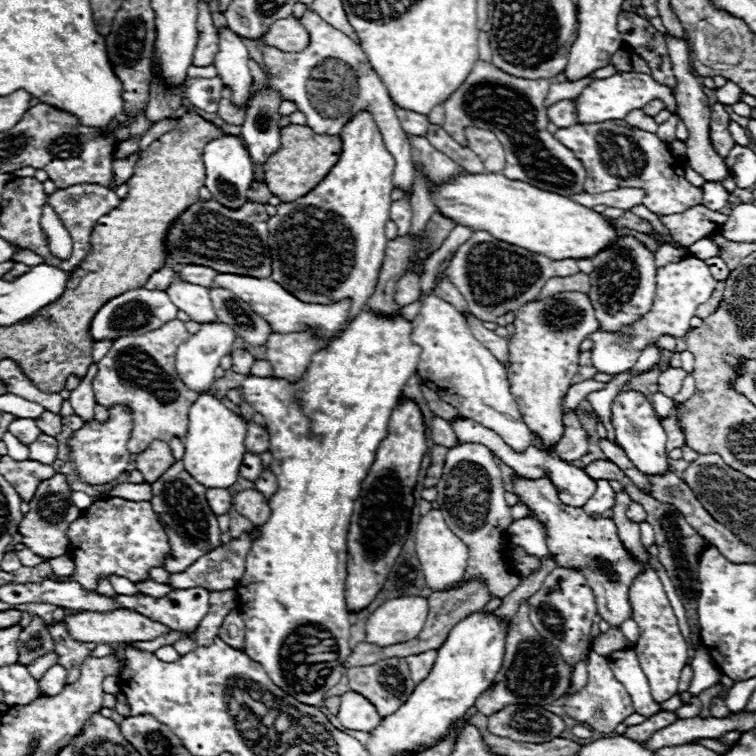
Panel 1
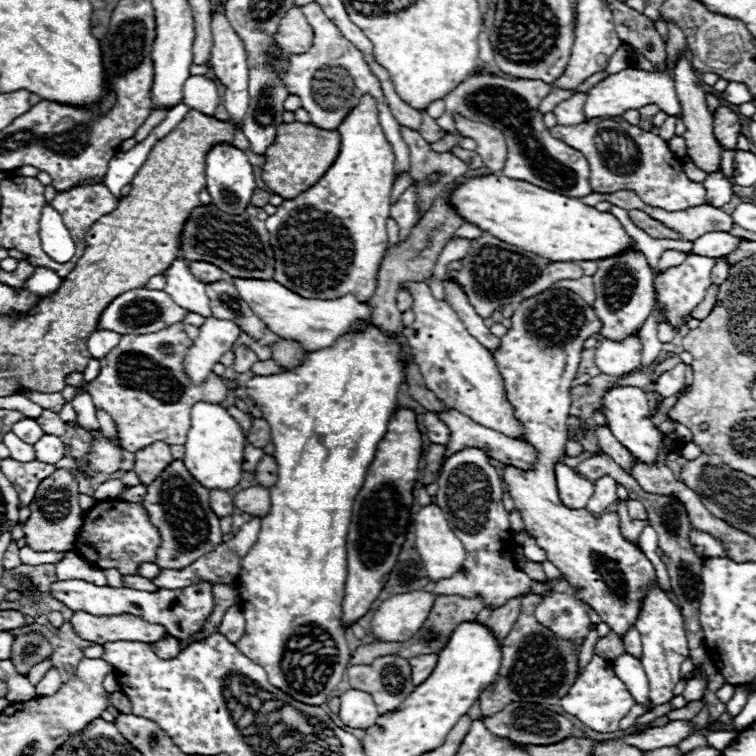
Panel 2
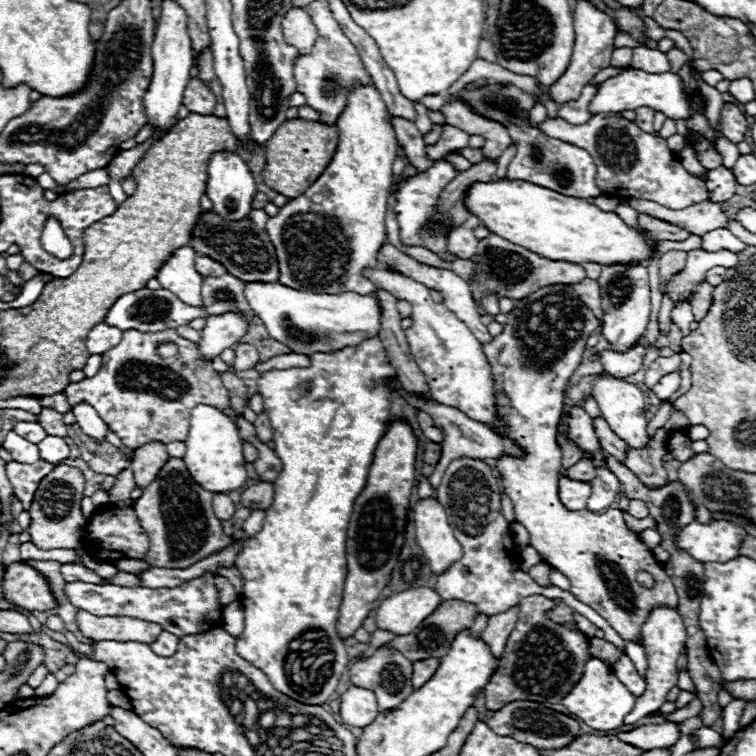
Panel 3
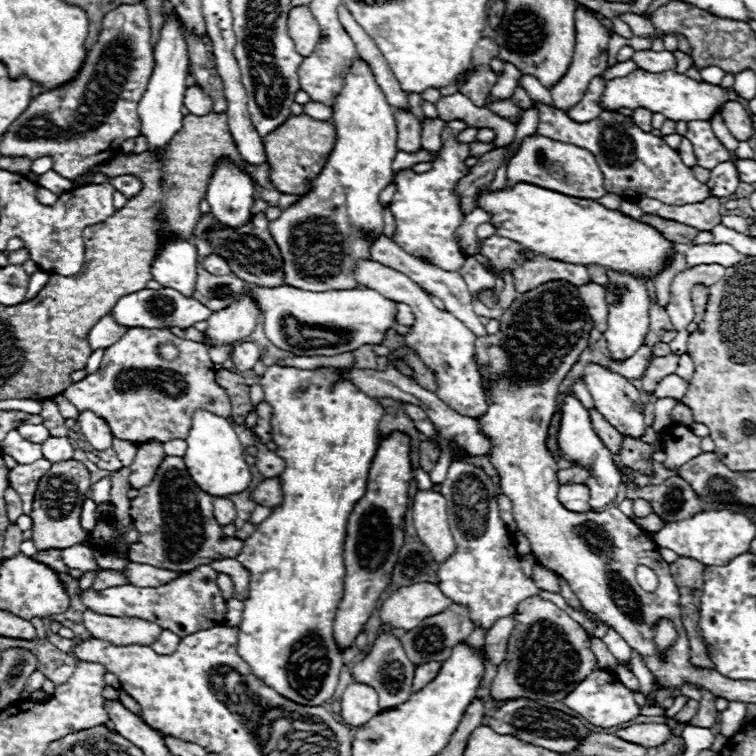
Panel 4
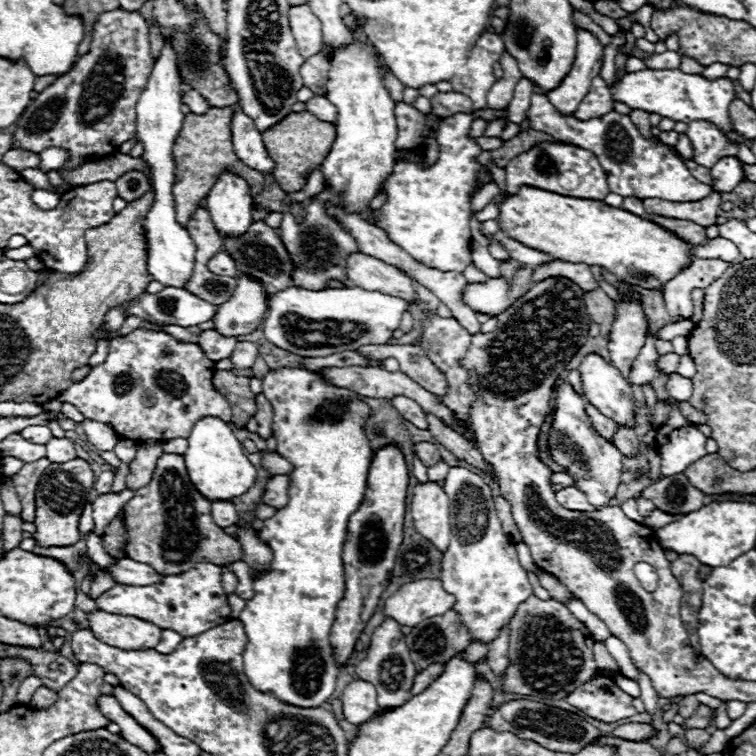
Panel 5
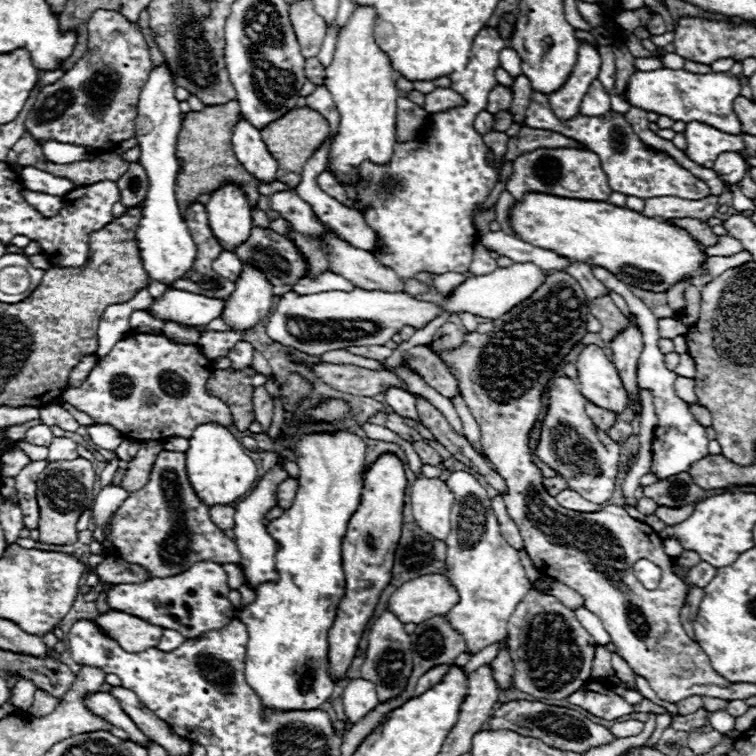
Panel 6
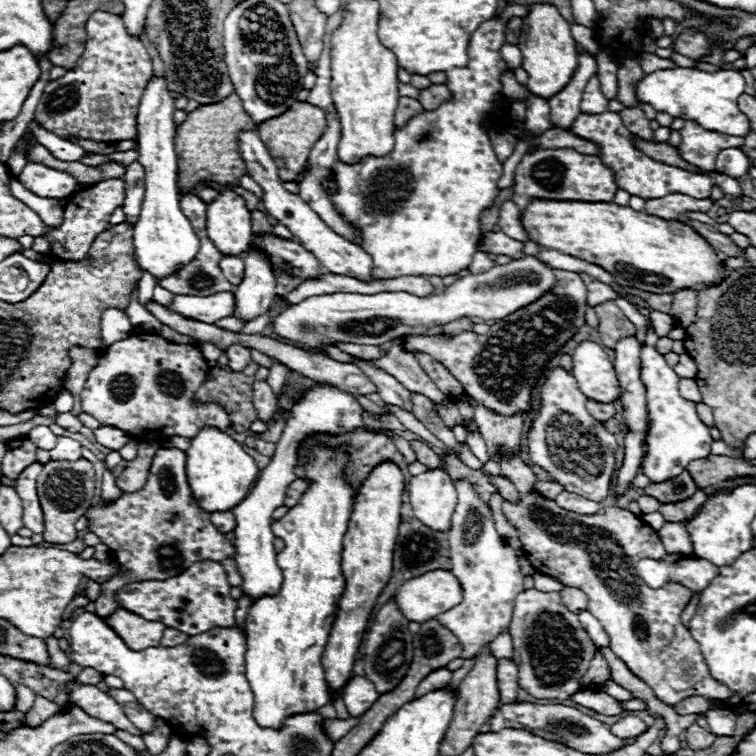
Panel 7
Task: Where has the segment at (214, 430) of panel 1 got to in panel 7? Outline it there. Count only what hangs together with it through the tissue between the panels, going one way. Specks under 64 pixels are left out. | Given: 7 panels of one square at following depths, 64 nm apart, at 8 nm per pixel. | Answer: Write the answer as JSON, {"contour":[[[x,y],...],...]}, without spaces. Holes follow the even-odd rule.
{"contour":[[[212,426],[202,428],[192,438],[192,444],[186,452],[188,452],[188,462],[186,462],[188,484],[194,492],[196,502],[206,512],[232,510],[238,502],[242,502],[248,496],[260,472],[256,462],[244,452],[242,444],[238,444],[226,432],[220,432],[218,428],[212,428]]]}

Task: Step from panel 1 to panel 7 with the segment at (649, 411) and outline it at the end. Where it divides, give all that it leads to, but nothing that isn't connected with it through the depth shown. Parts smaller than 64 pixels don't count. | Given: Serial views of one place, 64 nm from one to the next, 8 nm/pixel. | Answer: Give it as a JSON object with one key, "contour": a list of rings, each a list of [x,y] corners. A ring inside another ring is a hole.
{"contour":[[[580,342],[572,354],[572,376],[578,382],[578,388],[590,400],[602,404],[614,404],[620,400],[620,384],[604,348],[596,342]]]}

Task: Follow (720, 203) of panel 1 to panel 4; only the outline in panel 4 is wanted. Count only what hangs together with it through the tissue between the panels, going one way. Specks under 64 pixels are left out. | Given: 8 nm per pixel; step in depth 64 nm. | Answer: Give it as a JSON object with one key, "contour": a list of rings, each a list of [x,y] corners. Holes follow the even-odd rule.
{"contour":[[[724,162],[710,170],[710,180],[706,184],[708,184],[712,196],[728,198],[730,194],[736,192],[738,182],[740,182],[740,178],[738,178],[736,166],[732,162]]]}

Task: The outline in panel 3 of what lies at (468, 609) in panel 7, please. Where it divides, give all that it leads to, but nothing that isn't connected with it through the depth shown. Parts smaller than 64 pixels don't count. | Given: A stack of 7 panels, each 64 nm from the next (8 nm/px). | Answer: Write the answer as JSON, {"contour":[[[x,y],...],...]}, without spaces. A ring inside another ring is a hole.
{"contour":[[[456,458],[452,460],[452,464],[448,464],[442,476],[442,482],[438,486],[436,498],[440,500],[440,504],[444,504],[444,510],[448,512],[448,524],[452,524],[454,536],[460,540],[464,556],[450,570],[438,576],[438,584],[434,588],[438,596],[446,600],[456,598],[456,600],[472,602],[478,606],[478,612],[488,614],[488,616],[504,612],[510,606],[518,604],[522,598],[532,596],[532,594],[542,594],[548,598],[562,598],[568,606],[576,608],[592,624],[602,628],[606,632],[604,638],[608,642],[624,650],[624,640],[590,606],[576,600],[568,590],[560,590],[558,586],[544,588],[536,584],[526,572],[520,570],[518,546],[512,540],[510,522],[502,516],[500,496],[502,496],[502,490],[500,490],[498,478],[492,474],[490,466],[482,462],[480,458]]]}

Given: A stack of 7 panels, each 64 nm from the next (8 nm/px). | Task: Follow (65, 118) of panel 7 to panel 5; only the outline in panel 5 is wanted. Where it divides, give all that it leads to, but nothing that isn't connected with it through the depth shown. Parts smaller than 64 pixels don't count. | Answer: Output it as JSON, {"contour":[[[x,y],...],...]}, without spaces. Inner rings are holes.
{"contour":[[[122,8],[104,12],[94,24],[90,52],[66,76],[60,76],[36,94],[24,110],[12,136],[12,148],[24,148],[36,154],[52,146],[64,148],[70,154],[70,160],[62,164],[64,170],[118,152],[122,142],[136,138],[136,102],[146,88],[152,66],[148,24],[142,12]]]}

